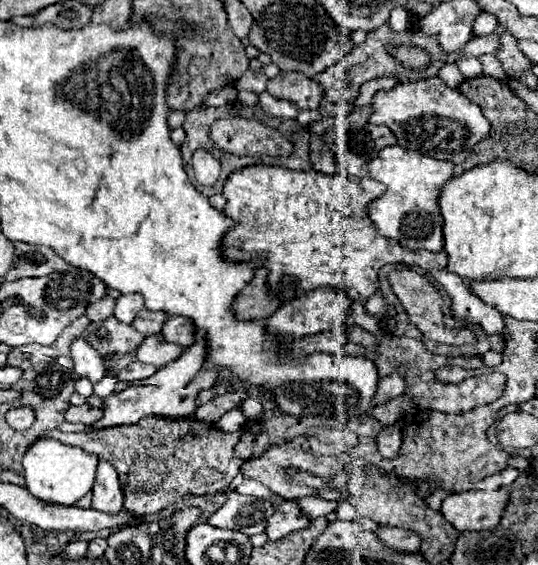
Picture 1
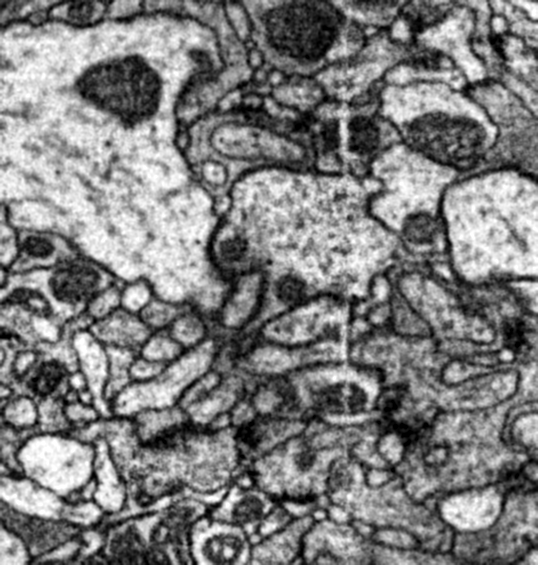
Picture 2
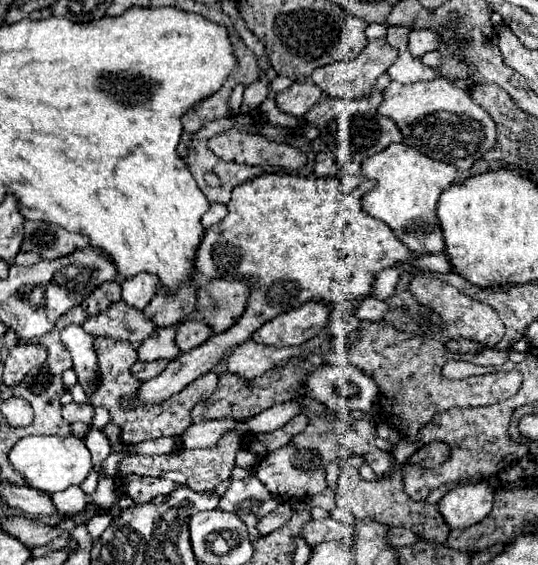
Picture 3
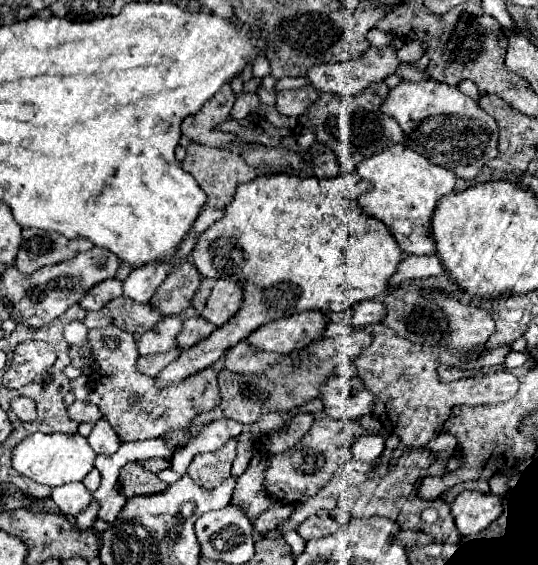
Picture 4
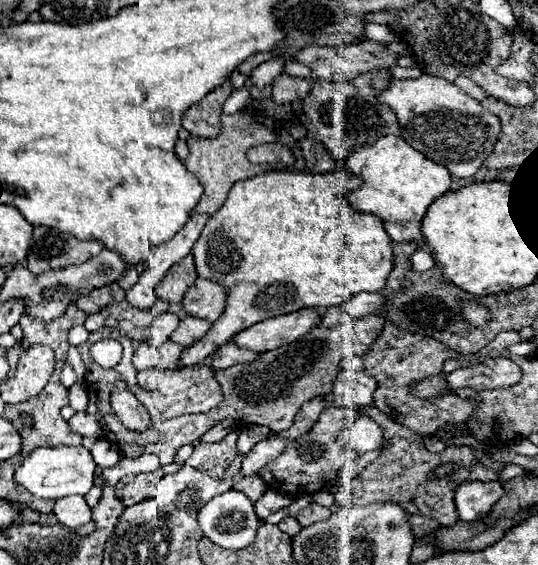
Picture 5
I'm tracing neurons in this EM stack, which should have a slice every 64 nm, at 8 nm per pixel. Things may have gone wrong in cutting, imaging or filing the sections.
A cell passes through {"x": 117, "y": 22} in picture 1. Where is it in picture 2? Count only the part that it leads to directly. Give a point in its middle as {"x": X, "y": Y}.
{"x": 125, "y": 6}

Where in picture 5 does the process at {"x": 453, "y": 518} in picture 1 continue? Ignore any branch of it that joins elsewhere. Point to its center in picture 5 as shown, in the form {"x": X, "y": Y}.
{"x": 473, "y": 500}

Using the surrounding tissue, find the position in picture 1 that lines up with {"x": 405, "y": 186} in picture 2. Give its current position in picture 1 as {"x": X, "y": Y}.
{"x": 400, "y": 186}

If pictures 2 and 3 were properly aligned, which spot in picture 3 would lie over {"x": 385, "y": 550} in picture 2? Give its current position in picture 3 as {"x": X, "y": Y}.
{"x": 384, "y": 549}

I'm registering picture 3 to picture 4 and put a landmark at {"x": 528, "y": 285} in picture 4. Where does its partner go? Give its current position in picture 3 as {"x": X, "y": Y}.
{"x": 534, "y": 283}

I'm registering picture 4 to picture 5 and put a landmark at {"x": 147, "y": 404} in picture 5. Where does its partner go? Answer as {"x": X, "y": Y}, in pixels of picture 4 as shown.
{"x": 150, "y": 390}

